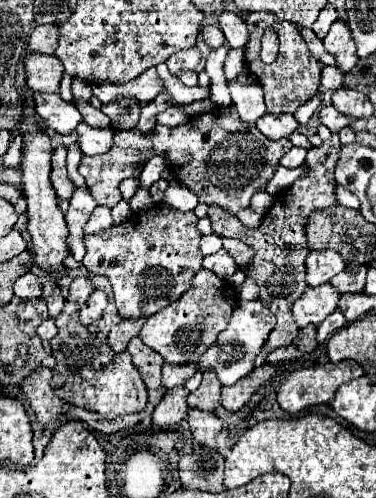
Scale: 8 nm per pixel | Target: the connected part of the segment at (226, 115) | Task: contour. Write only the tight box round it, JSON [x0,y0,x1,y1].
[78,107,292,213]

